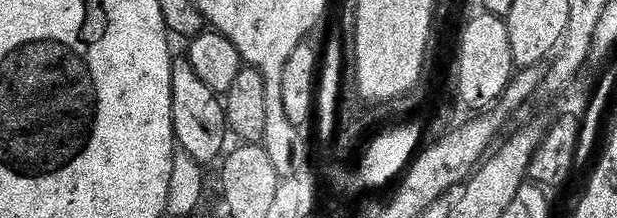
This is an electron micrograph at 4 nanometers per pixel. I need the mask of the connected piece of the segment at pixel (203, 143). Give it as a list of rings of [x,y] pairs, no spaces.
[[[187,59],[174,60],[171,75],[171,107],[173,135],[180,152],[186,153],[191,160],[198,163],[213,161],[226,152],[227,122],[222,98],[213,93],[211,87],[207,87],[207,83],[199,79],[199,75],[195,75],[195,69]]]

